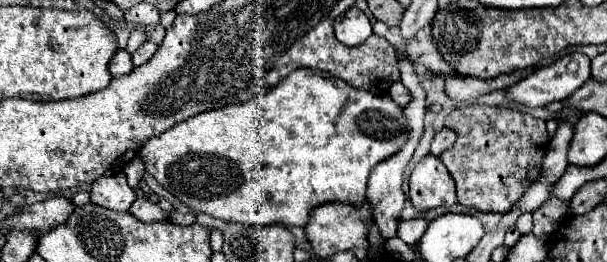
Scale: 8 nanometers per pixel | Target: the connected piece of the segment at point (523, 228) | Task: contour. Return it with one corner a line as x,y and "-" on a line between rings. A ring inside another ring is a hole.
526,212
522,213
519,218
517,218
517,222
515,222
515,227
522,235
529,234
533,228
533,218
532,213

